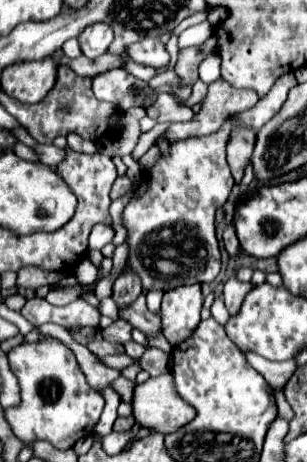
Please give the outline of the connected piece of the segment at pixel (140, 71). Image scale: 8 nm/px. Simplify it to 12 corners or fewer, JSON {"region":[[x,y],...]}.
{"region":[[131,58],[125,60],[123,70],[139,80],[155,76],[155,68],[135,64]]}

